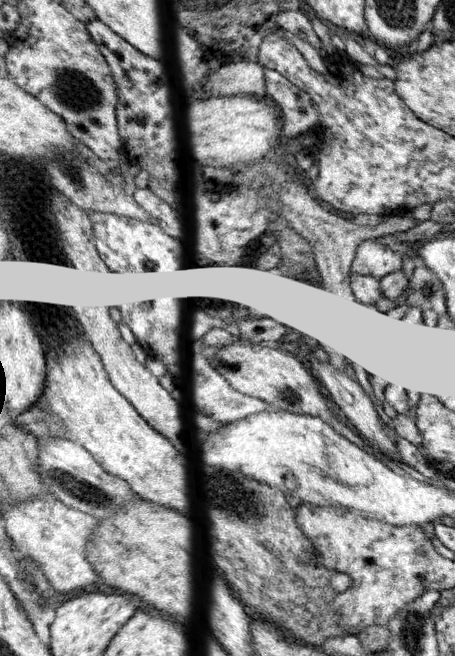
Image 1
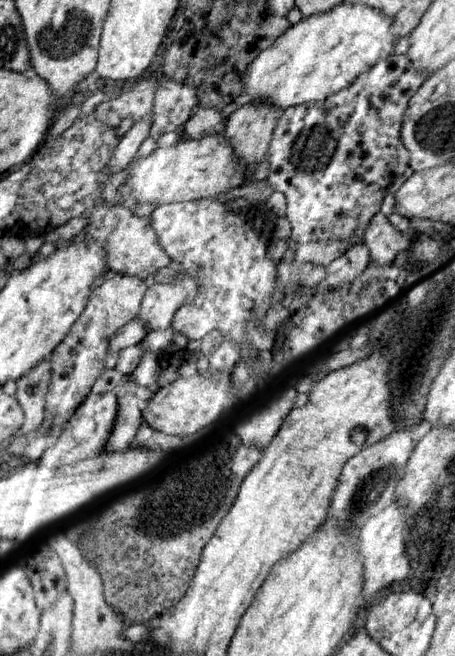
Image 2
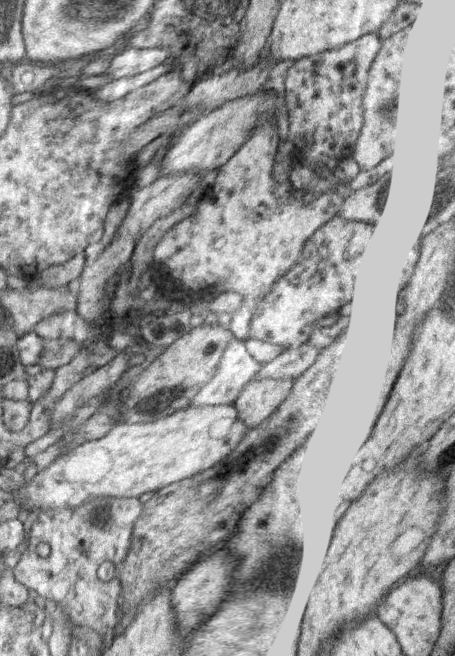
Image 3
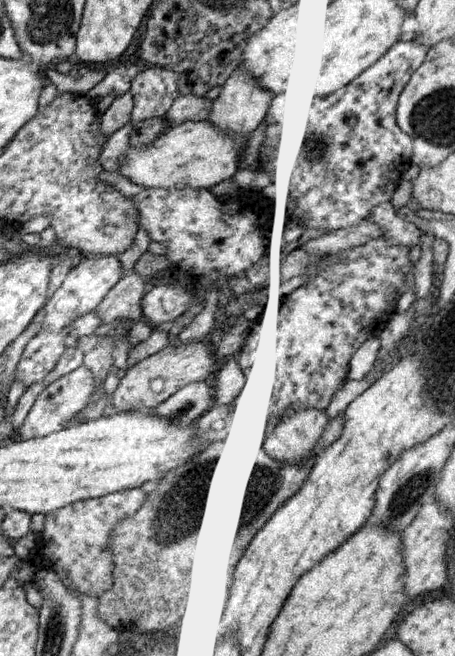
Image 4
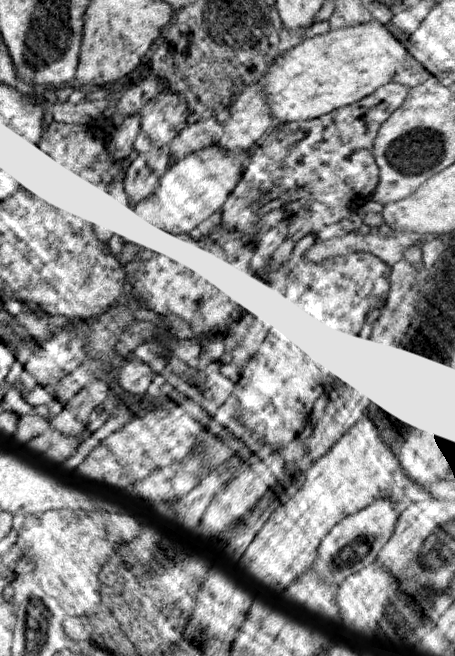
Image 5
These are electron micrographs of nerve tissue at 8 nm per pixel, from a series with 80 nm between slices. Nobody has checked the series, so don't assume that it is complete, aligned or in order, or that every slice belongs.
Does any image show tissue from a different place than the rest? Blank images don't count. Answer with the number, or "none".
none

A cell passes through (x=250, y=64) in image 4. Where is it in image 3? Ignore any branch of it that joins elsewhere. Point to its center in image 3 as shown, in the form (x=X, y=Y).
(x=342, y=2)

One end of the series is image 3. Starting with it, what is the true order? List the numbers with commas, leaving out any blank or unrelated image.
3, 1, 5, 4, 2

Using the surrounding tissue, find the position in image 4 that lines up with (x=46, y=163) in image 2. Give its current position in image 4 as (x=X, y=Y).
(x=22, y=151)

